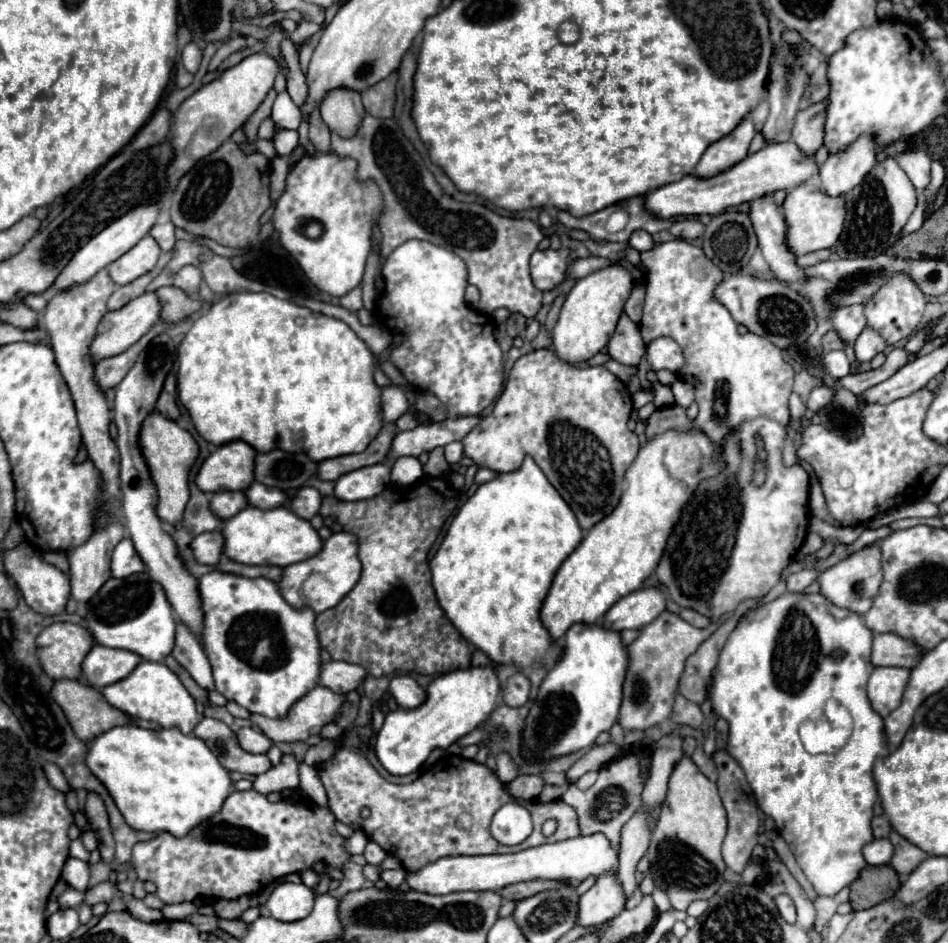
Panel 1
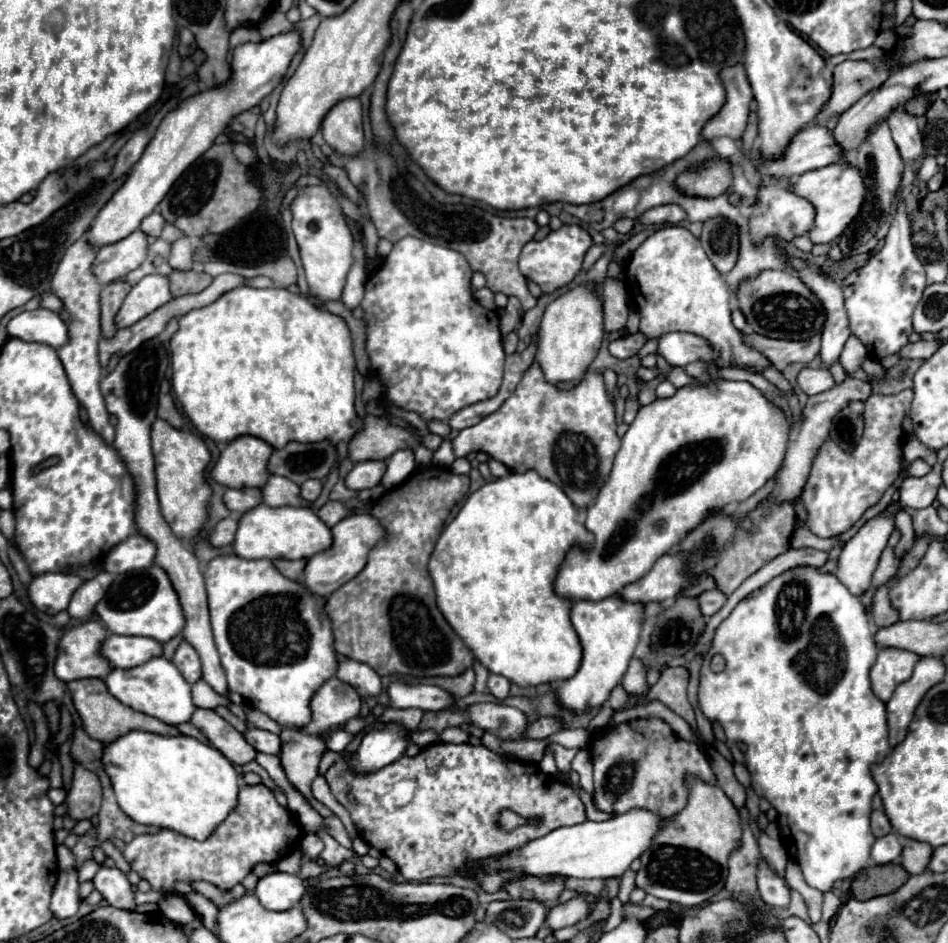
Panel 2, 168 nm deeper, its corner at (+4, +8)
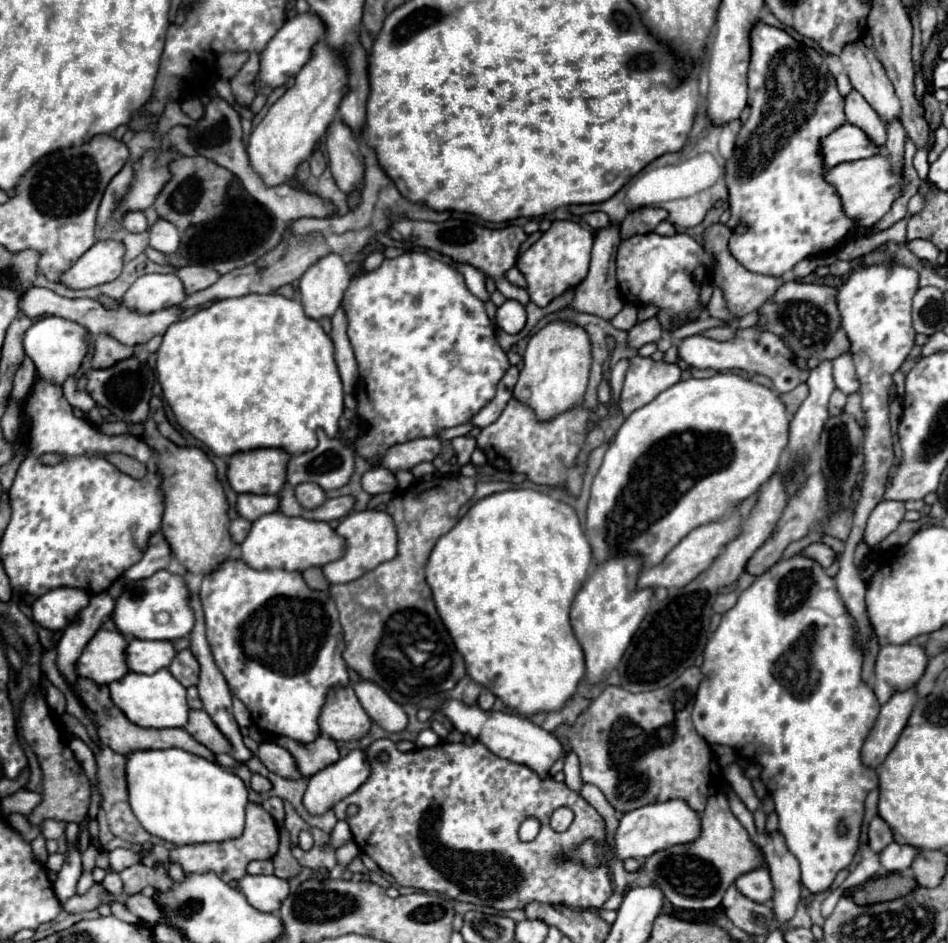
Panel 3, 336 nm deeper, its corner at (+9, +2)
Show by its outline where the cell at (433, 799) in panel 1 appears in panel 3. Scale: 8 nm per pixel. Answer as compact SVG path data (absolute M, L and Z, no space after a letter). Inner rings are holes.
M377 739L369 747L365 747L365 755L371 765L371 773L363 783L363 793L359 789L357 793L347 795L333 807L333 811L337 819L349 823L359 849L369 855L385 873L389 873L397 885L435 891L455 901L495 907L501 911L523 909L527 903L533 901L567 905L575 909L593 909L603 907L603 903L611 897L613 885L603 863L583 865L575 859L559 859L587 839L601 843L605 837L603 817L565 783L555 781L551 775L539 777L527 765L499 759L479 741L471 745L443 741L435 747L401 753L391 739ZM381 751L389 753L387 763L377 761L377 755ZM349 805L357 807L357 815L347 815ZM563 805L567 805L575 813L575 817L565 833L555 833L549 825L549 819L551 813ZM527 817L535 817L541 823L541 829L533 841L523 843L517 831L521 821L525 821Z

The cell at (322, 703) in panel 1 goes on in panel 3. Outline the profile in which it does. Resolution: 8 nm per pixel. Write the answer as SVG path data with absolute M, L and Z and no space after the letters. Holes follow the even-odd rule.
M351 685L333 689L319 717L321 733L335 741L355 741L369 733L371 719L363 711Z

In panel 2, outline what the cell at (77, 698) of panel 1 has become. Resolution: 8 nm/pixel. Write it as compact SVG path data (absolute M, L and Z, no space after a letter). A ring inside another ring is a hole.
M76 679L76 681L68 683L68 689L72 693L74 707L82 719L84 731L96 741L108 743L108 741L114 741L120 733L128 733L132 729L144 729L144 731L152 731L152 733L160 733L160 735L178 735L176 727L166 725L166 723L162 723L150 715L144 715L144 713L134 711L128 705L120 703L116 697L112 697L108 693L102 679Z

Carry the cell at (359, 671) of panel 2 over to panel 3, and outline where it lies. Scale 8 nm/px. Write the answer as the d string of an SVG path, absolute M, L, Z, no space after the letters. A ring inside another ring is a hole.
M353 683L353 689L367 711L367 715L387 733L399 733L407 727L407 713L401 705L397 705L379 685L375 683Z

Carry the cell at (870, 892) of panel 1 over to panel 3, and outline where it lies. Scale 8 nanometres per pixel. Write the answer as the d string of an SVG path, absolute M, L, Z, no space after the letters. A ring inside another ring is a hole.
M891 873L887 877L871 879L863 885L859 885L853 891L853 899L859 905L873 905L881 901L899 899L907 893L911 893L917 887L917 881L909 873Z

